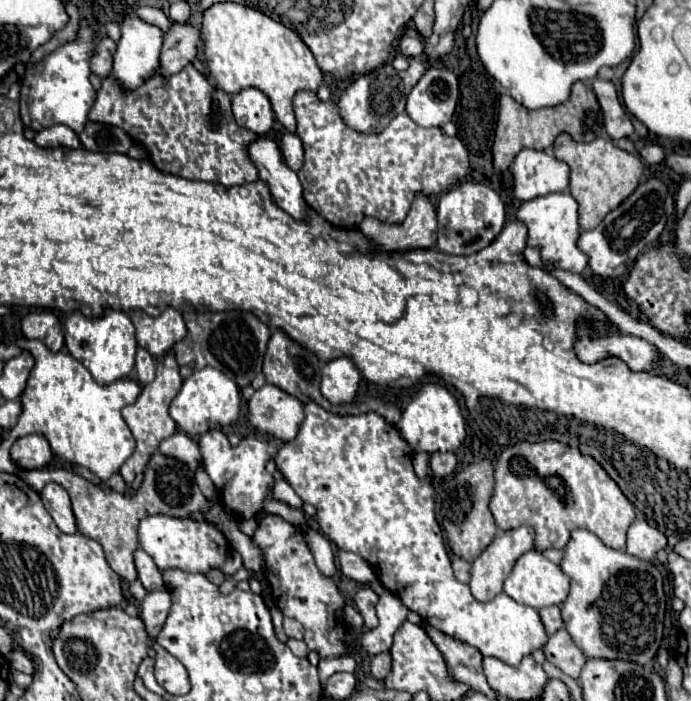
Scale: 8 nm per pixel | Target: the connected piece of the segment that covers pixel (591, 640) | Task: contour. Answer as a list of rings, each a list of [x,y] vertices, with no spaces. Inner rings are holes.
[[[575,529],[565,547],[561,569],[571,579],[571,593],[561,605],[565,629],[587,659],[629,659],[649,663],[663,639],[663,577],[653,563],[605,547],[597,535]]]

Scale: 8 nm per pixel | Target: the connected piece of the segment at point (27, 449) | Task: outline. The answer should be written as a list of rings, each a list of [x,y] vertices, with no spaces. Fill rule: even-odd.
[[[41,435],[21,437],[11,447],[11,459],[19,469],[41,469],[51,461],[51,457],[51,447]]]

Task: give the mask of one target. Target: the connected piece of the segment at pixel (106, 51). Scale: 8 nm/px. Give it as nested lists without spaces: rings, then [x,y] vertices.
[[[103,37],[99,41],[99,45],[97,45],[97,51],[95,51],[93,59],[91,59],[91,71],[95,75],[99,75],[101,79],[109,77],[109,71],[113,67],[113,51],[115,49],[117,49],[117,43],[113,39],[109,39],[109,37]]]

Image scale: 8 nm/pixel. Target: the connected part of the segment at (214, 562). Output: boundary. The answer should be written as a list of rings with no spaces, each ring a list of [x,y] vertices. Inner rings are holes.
[[[149,515],[141,521],[139,547],[151,555],[161,571],[181,569],[185,573],[207,573],[213,567],[221,567],[231,553],[229,539],[211,521],[175,519],[167,515]]]

